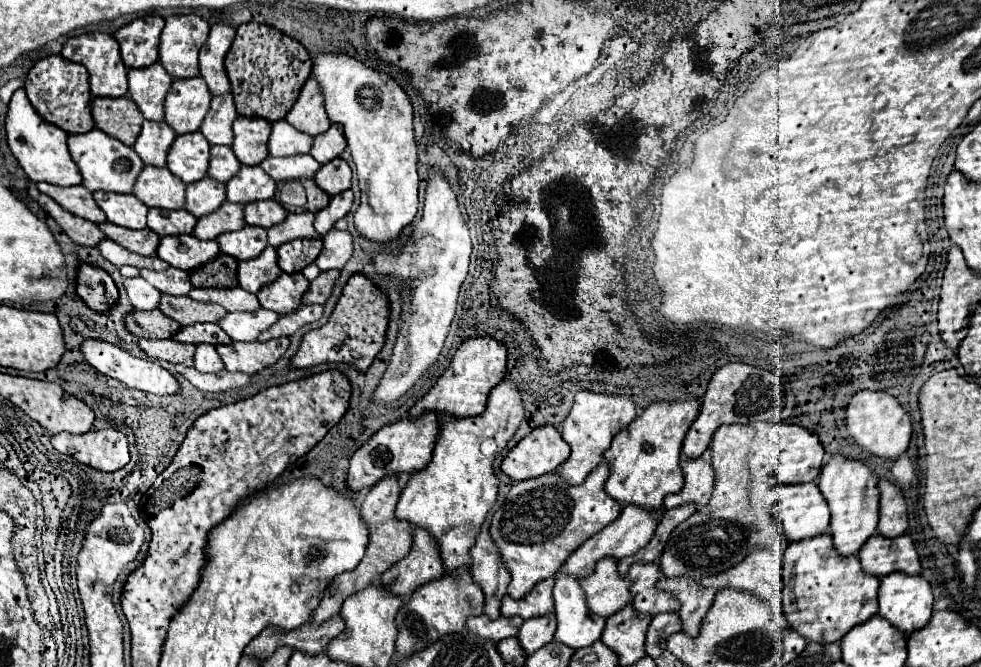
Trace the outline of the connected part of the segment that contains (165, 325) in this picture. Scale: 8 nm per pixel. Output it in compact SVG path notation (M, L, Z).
M158 308L150 312L130 312L126 316L126 326L138 338L172 338L174 332L182 328L176 320L170 320Z

